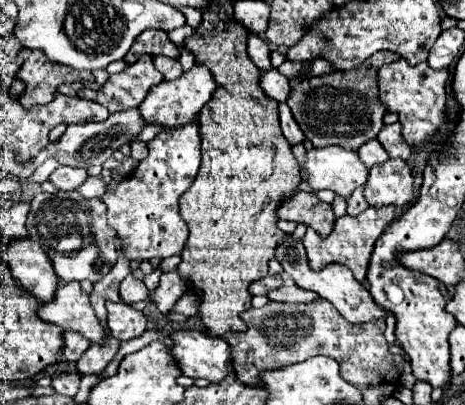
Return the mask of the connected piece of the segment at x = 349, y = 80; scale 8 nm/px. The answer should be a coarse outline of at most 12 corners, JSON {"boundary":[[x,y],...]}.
{"boundary":[[377,51],[357,69],[299,81],[287,99],[315,147],[357,149],[385,109]]}

